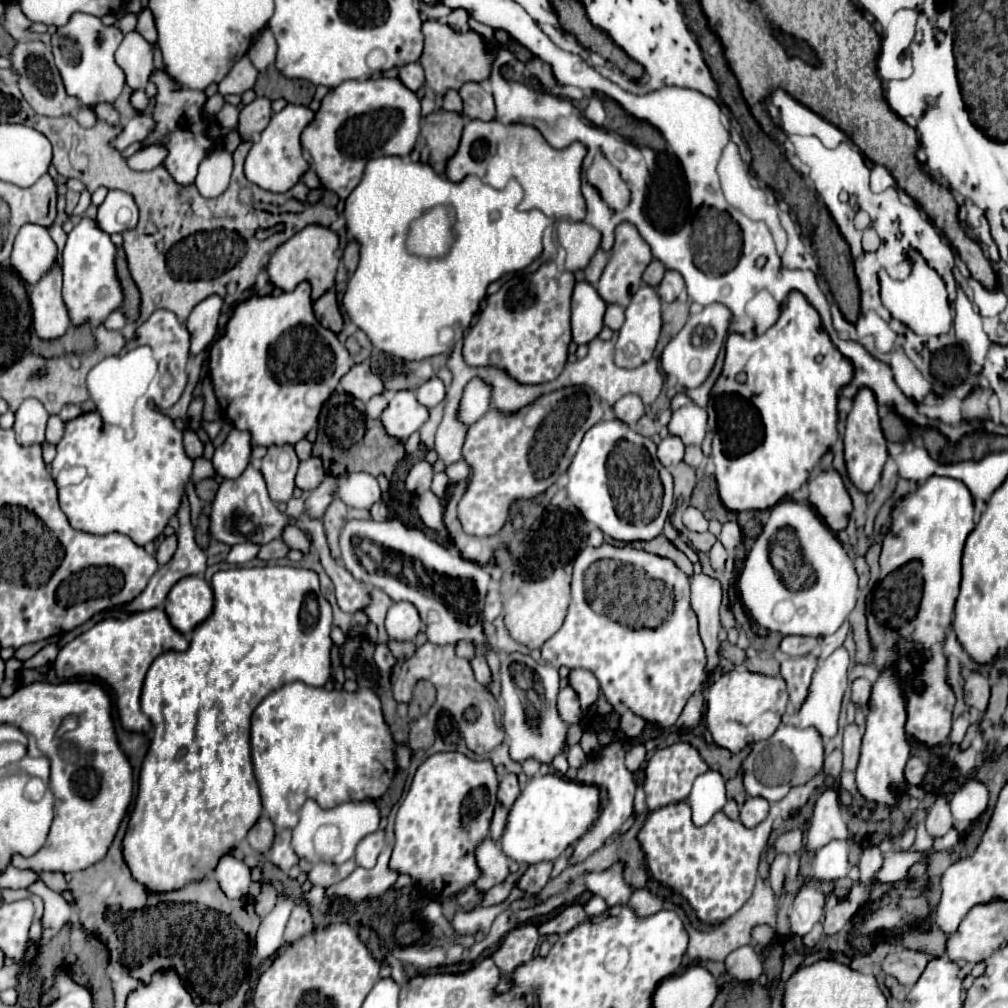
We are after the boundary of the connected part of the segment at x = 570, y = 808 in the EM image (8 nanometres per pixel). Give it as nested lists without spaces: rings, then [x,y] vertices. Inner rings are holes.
[[[554,774],[534,776],[510,810],[500,844],[504,854],[516,862],[554,862],[568,846],[576,844],[590,828],[594,828],[600,814],[602,796],[598,786],[580,784]]]

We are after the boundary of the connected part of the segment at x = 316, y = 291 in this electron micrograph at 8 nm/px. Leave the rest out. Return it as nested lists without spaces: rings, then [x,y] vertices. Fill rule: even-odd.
[[[310,224],[304,230],[300,230],[298,234],[294,234],[294,238],[290,238],[290,242],[284,242],[278,250],[274,250],[274,254],[266,266],[266,272],[272,280],[272,284],[276,284],[278,288],[282,288],[286,292],[294,290],[304,280],[310,282],[312,300],[318,300],[336,282],[336,270],[338,270],[338,262],[340,262],[336,256],[338,246],[340,246],[340,240],[334,230],[330,230],[328,226]]]

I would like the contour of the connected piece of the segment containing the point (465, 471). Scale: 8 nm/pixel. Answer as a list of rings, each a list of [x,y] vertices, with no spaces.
[[[462,459],[456,462],[456,464],[450,464],[450,466],[446,468],[446,474],[448,474],[450,482],[455,484],[469,476],[471,474],[471,470],[468,464]]]

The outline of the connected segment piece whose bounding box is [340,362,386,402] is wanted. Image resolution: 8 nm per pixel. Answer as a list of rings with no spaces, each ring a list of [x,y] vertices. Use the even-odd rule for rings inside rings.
[[[366,362],[356,364],[340,382],[340,386],[352,394],[354,398],[368,402],[372,396],[376,394],[386,394],[386,388],[382,384],[382,380],[370,372],[370,366]]]

